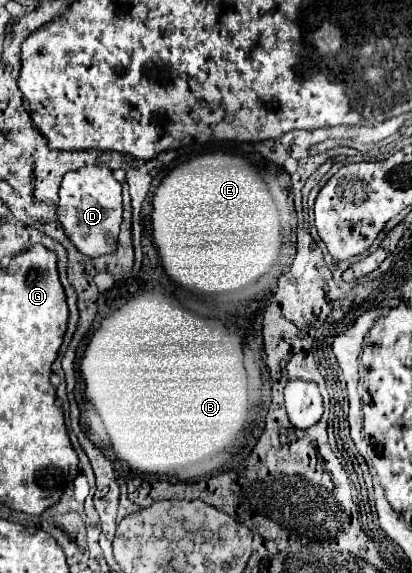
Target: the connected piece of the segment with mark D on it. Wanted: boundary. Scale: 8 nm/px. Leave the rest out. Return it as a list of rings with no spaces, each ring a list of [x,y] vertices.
[[[83,166],[79,170],[67,172],[59,190],[57,216],[79,252],[91,258],[111,254],[117,248],[121,214],[121,184],[107,166]]]

